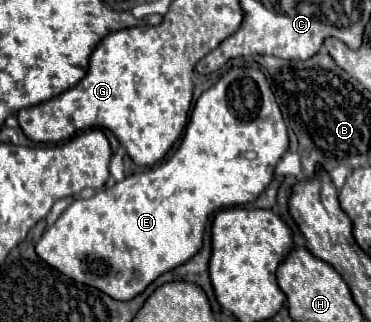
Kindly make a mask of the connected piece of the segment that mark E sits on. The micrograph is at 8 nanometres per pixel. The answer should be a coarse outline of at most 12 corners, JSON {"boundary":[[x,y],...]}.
{"boundary":[[266,76],[202,92],[176,152],[76,198],[36,254],[132,300],[288,150]]}

